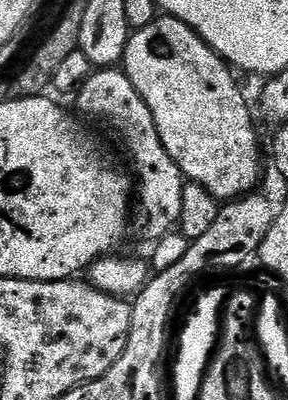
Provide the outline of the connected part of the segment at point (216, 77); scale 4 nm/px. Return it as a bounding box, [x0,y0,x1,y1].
[123,16,261,200]

